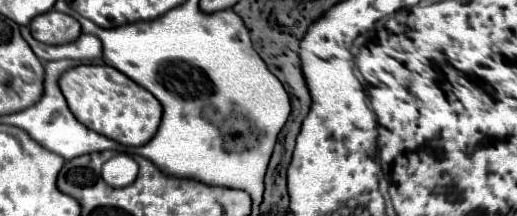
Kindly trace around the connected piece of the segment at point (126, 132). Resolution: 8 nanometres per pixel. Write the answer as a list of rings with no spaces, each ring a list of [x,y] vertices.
[[[76,66],[60,76],[60,90],[80,124],[110,140],[116,140],[118,144],[144,146],[158,130],[162,118],[160,102],[154,94],[112,66]]]

